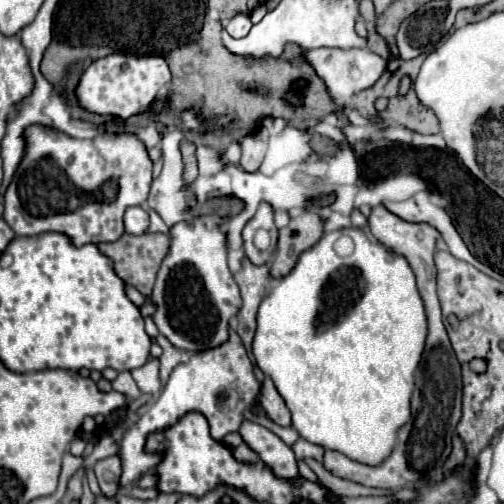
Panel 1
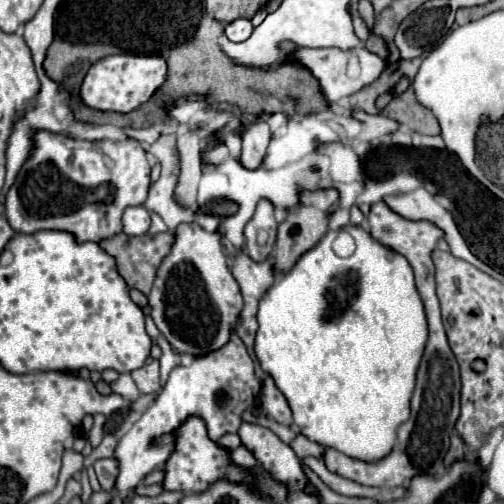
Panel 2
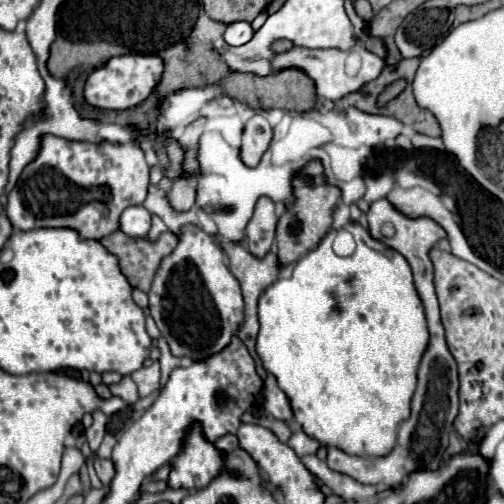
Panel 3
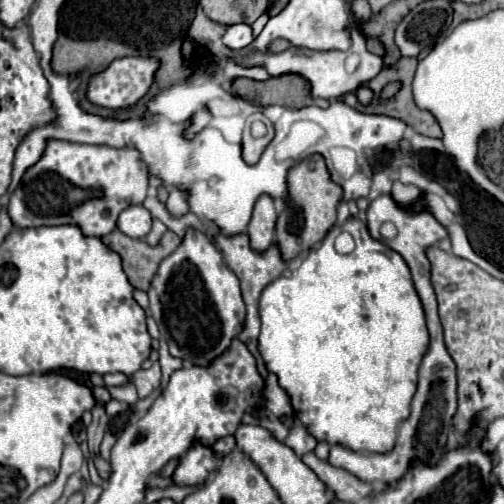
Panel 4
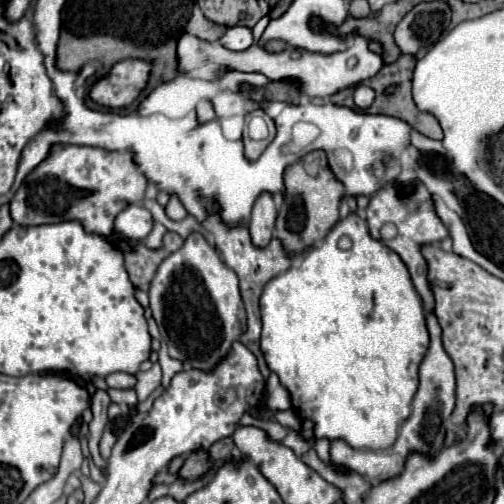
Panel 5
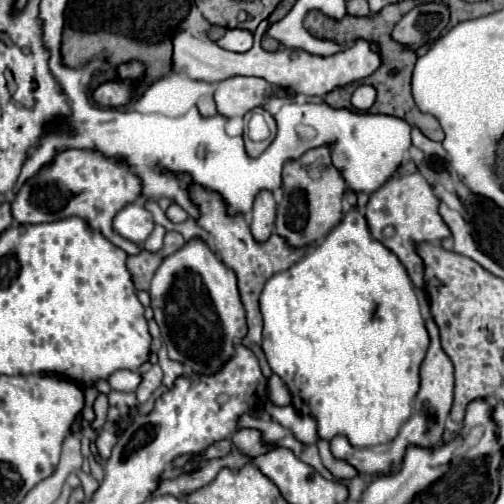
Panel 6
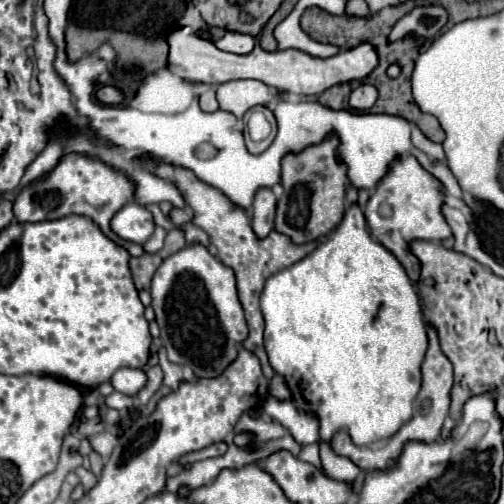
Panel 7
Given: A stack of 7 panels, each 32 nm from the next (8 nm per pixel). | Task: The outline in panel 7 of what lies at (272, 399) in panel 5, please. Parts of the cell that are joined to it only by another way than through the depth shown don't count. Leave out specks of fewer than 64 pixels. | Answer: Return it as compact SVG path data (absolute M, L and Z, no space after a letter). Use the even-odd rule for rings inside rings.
M276 374L276 376L270 380L270 392L272 392L272 396L276 396L276 398L280 398L280 400L286 400L286 398L290 396L290 390L288 390L288 386L286 386L286 380L284 380L280 374Z

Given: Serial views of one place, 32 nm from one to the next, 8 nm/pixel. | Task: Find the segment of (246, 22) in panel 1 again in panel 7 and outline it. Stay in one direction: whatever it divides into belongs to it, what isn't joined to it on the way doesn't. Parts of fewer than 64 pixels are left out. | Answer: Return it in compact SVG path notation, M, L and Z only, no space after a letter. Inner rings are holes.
M226 32L224 38L214 42L216 48L232 54L248 54L254 50L254 38L248 34L238 34L238 32Z

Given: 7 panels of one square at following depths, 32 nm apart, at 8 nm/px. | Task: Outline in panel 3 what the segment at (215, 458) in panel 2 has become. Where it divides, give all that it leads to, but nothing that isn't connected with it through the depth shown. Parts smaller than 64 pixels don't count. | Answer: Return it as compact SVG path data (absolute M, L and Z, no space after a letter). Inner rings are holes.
M194 424L186 436L184 450L172 460L168 486L186 490L204 488L222 470L222 464L224 456L202 436L200 426Z

